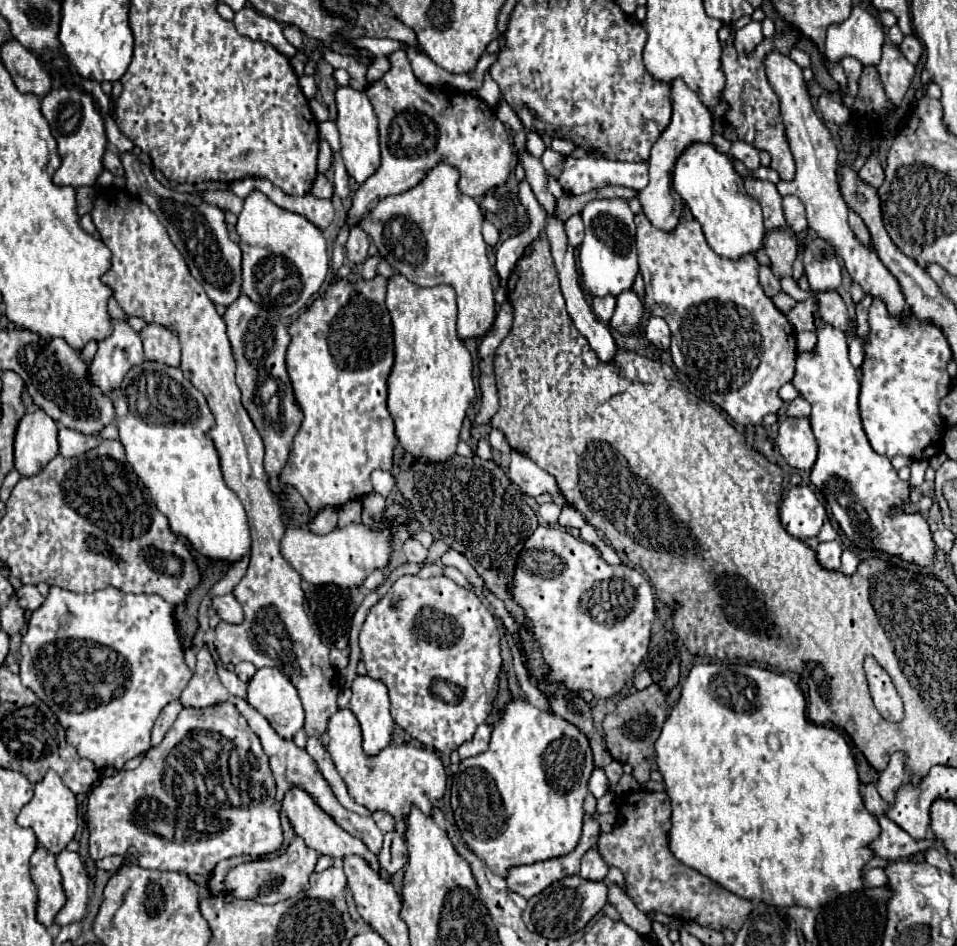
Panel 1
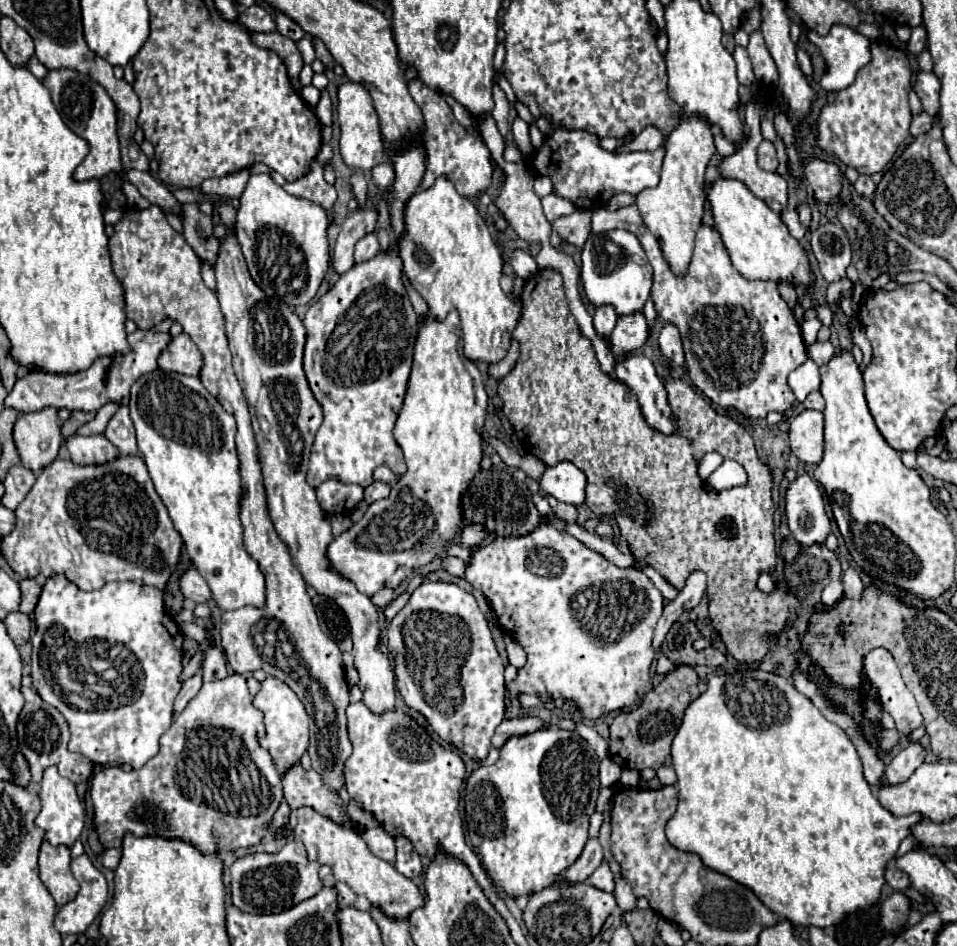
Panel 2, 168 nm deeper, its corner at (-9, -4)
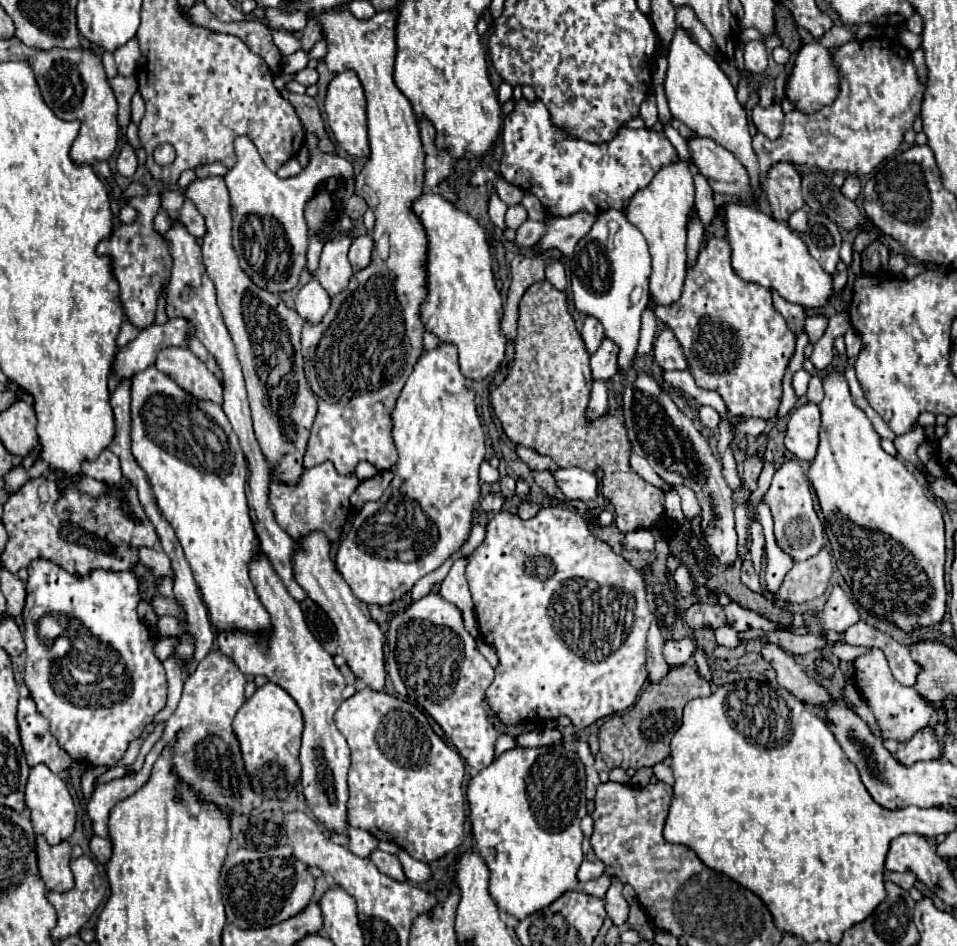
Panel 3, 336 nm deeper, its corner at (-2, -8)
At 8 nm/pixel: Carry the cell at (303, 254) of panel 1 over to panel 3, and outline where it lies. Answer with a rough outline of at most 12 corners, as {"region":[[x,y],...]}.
{"region":[[247,136],[225,174],[233,248],[269,292],[295,288],[309,244],[303,210],[329,176],[355,176],[323,154],[279,178]]}

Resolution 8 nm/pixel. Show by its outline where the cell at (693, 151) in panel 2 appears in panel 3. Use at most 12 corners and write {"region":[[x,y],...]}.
{"region":[[689,164],[661,168],[631,198],[645,236],[649,306],[673,304],[685,282],[695,188]]}

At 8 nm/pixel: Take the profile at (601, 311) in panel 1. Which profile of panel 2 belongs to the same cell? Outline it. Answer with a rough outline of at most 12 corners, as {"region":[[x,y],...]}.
{"region":[[598,306],[594,328],[610,336],[618,322],[614,306]]}

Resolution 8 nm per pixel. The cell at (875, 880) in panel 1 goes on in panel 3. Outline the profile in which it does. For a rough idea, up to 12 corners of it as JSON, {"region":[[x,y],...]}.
{"region":[[891,872],[891,882],[909,890],[917,876],[913,872]]}

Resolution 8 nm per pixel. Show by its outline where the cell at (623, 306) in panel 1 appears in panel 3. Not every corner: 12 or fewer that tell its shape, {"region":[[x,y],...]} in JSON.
{"region":[[603,340],[591,356],[593,380],[609,380],[617,374],[619,348]]}

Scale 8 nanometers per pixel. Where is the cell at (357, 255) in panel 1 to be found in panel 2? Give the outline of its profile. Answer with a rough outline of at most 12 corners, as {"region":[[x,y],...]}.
{"region":[[366,234],[356,244],[356,262],[372,260],[378,252],[376,234]]}

